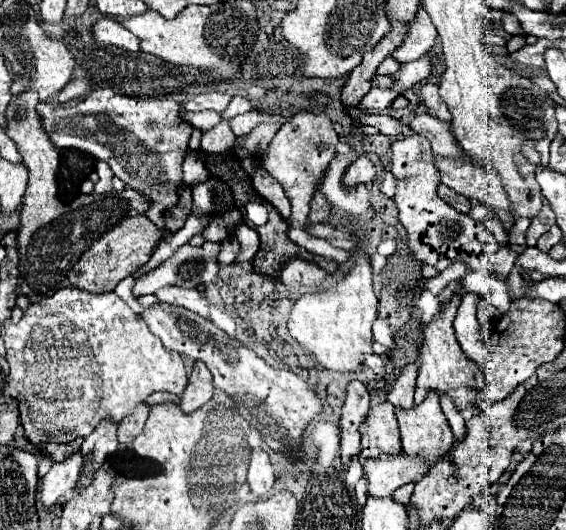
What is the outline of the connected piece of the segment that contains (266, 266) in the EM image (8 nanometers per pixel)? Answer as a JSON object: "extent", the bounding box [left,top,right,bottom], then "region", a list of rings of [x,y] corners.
{"extent":[252,203,338,279],"region":[[[266,203],[266,207],[268,207],[268,215],[270,215],[268,223],[262,227],[252,225],[260,235],[260,249],[252,261],[256,273],[278,279],[280,271],[282,271],[282,263],[286,259],[294,259],[294,255],[302,255],[302,259],[314,259],[318,263],[318,267],[322,267],[328,273],[334,273],[338,269],[338,265],[332,263],[330,259],[310,253],[310,251],[302,249],[300,245],[296,245],[294,241],[290,241],[288,223],[282,219],[282,215],[270,203]]]}

